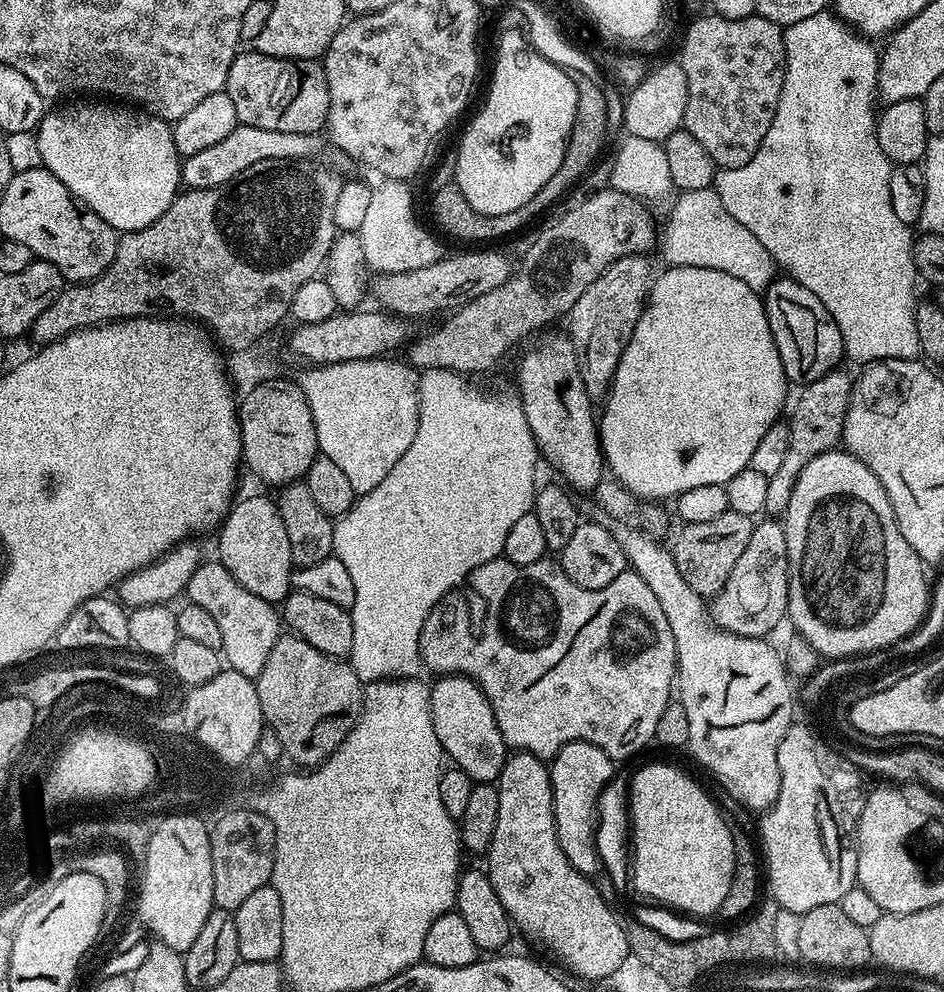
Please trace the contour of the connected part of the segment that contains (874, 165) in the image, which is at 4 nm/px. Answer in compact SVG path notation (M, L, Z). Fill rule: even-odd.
M825 10L814 14L810 18L802 18L802 22L794 22L783 29L785 40L785 64L784 81L782 82L781 96L778 98L776 113L766 136L762 138L761 146L746 166L738 166L737 169L721 168L717 171L714 187L722 206L730 214L730 218L738 218L762 246L772 255L772 261L776 263L777 269L784 268L789 277L797 280L834 318L838 330L842 334L844 351L847 359L861 360L861 365L867 366L878 360L915 360L921 355L920 343L918 342L918 326L914 326L916 317L916 258L914 255L913 229L898 214L894 214L894 206L890 206L890 174L893 163L882 154L882 146L878 146L878 134L876 133L876 122L878 119L878 93L876 83L878 82L878 66L880 58L878 48L875 48L871 39L865 38L859 32L853 30L849 25L841 22L831 11Z

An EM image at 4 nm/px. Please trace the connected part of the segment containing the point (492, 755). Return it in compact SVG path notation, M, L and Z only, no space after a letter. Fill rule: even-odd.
M444 674L435 685L431 685L432 721L434 734L438 734L444 747L445 757L452 760L477 784L491 784L500 779L504 761L510 755L510 749L504 743L494 718L494 710L486 694L468 676Z

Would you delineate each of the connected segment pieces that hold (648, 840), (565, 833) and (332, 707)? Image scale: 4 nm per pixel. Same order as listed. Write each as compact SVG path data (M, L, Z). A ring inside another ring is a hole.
M648 764L630 776L630 884L633 889L680 912L715 917L730 890L735 865L734 838L728 829L728 820L721 805L704 793L702 785L695 784L672 764Z
M570 742L558 750L558 754L550 761L550 782L552 783L552 801L554 802L554 822L558 830L558 846L562 846L562 854L584 876L595 877L595 872L601 871L600 851L596 845L596 826L598 823L598 809L600 795L607 784L612 781L614 775L614 761L598 746L590 742Z
M281 634L274 642L274 650L270 650L270 658L266 658L266 666L262 666L262 670L255 676L254 683L258 690L258 702L262 706L262 714L264 715L264 723L269 728L273 728L278 734L279 741L282 742L285 753L296 764L312 764L308 766L319 766L331 756L333 750L339 746L346 738L346 734L350 734L350 730L358 722L360 717L360 709L364 706L364 688L362 682L356 677L356 671L352 668L351 663L345 662L343 659L335 656L327 656L322 654L322 650L314 650L314 646L310 646L310 642L306 642L300 636L295 634Z

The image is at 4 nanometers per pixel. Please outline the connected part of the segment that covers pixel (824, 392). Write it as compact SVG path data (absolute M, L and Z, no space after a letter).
M841 370L828 372L822 378L803 385L799 389L800 397L792 408L792 417L786 420L790 430L790 450L778 474L768 477L766 490L766 506L764 512L768 514L783 514L788 511L790 494L794 490L794 482L798 474L806 466L810 458L823 452L833 451L843 441L846 410L852 401L853 377L847 376Z

